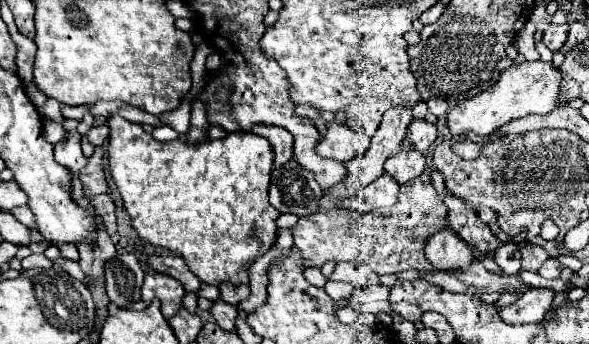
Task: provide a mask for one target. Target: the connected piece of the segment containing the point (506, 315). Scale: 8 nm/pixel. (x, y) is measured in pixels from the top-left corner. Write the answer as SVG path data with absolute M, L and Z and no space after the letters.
M543 287L531 289L529 293L519 297L515 301L515 305L501 307L497 313L499 313L501 321L505 321L507 325L539 323L543 319L543 315L549 311L553 295L555 295L555 291L551 291L551 289L543 289Z

